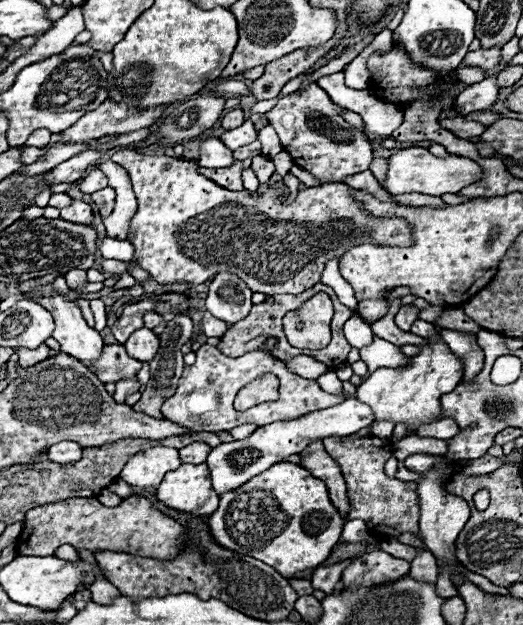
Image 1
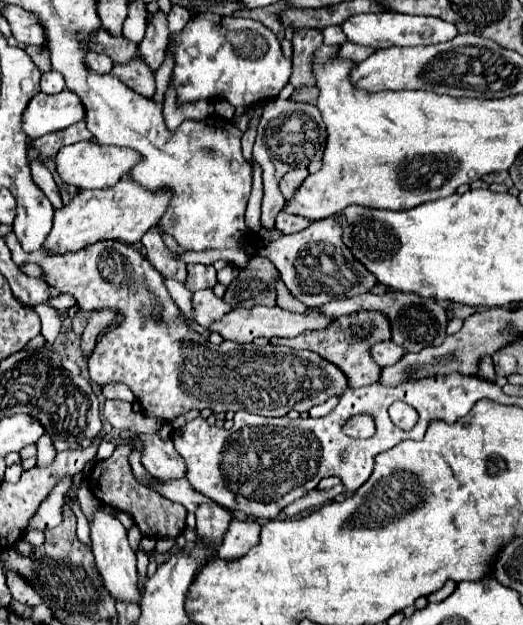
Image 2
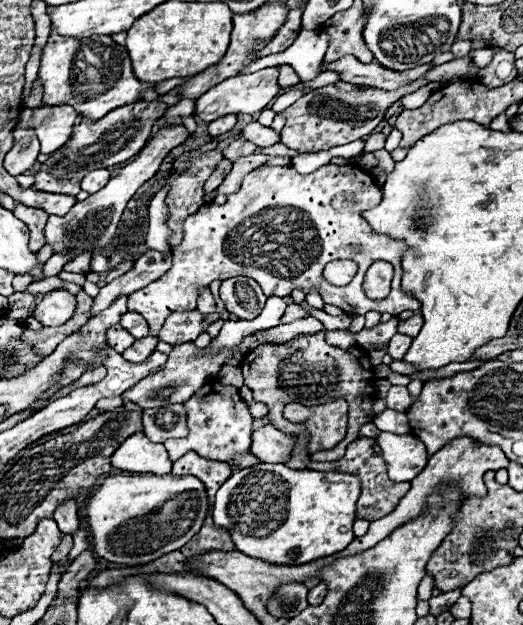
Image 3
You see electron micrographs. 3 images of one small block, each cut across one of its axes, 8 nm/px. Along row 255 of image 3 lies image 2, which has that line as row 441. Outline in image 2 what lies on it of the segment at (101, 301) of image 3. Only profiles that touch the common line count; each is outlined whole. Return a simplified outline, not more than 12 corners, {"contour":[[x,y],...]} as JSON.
{"contour":[[140,434],[142,464],[160,482],[186,476],[172,440]]}

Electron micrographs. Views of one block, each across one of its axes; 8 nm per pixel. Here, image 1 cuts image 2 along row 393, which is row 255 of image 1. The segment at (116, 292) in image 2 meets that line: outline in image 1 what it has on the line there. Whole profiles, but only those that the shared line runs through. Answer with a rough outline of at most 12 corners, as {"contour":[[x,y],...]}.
{"contour":[[128,148],[136,266],[158,284],[216,272],[298,296],[362,242],[414,244],[404,218],[276,220],[198,162]]}

